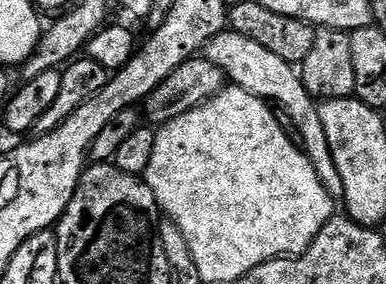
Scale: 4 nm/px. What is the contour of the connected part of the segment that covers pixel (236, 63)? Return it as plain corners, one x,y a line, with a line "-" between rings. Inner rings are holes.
230,31
218,33
207,45
205,56
209,63
217,63
217,67
221,67
232,86
249,91
255,97
262,97
264,101
274,103
280,110
283,108
287,112
288,119
295,124
295,129
299,132
298,140
303,152
313,163
313,171
317,171
317,179
326,187
328,194
342,194
341,175
329,151
325,127
321,127
321,115
316,98
303,86
303,78
297,72
296,66
281,59
281,55
273,55
273,51
261,47
261,43
253,43
253,39
245,39
245,35

